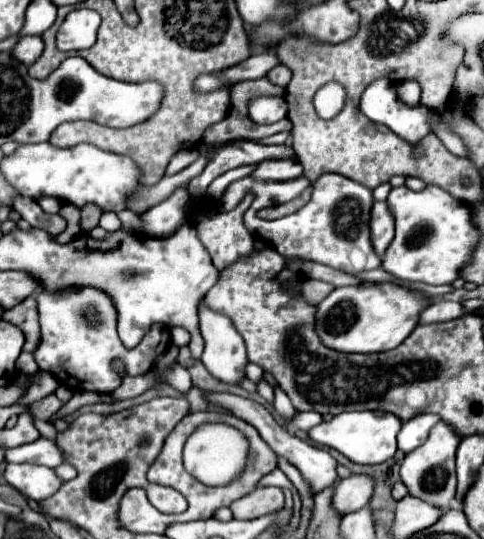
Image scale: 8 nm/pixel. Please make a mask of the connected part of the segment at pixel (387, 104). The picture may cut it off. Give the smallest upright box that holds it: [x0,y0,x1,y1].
[360,80,428,144]

